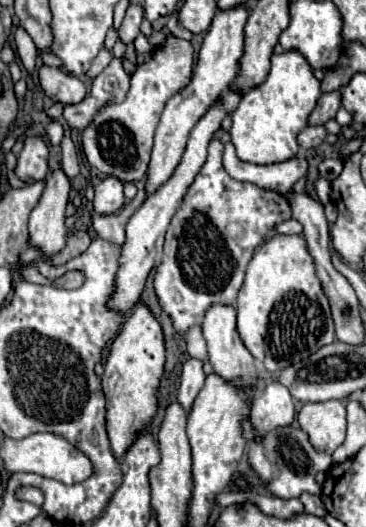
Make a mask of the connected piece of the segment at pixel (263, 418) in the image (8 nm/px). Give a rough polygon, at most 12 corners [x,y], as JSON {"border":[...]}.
{"border":[[277,382],[255,396],[255,440],[295,420],[289,390]]}

